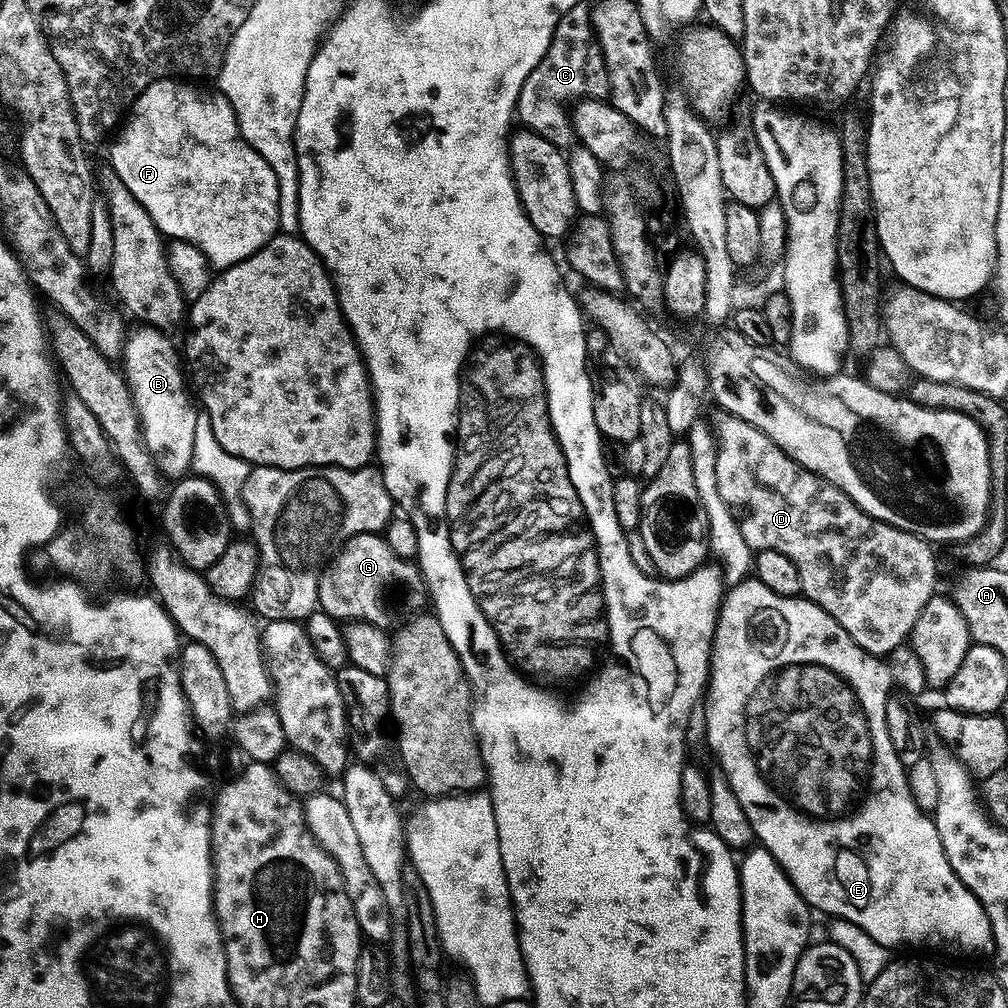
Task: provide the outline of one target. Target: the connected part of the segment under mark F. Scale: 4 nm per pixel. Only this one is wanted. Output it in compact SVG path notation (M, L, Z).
M184 78L150 82L132 104L130 115L115 136L110 166L118 178L126 182L126 190L142 202L146 214L154 218L161 236L198 246L213 269L223 270L250 258L250 254L262 250L262 246L277 235L280 223L274 170L266 166L262 154L245 142L234 110L223 92L211 92L208 86Z

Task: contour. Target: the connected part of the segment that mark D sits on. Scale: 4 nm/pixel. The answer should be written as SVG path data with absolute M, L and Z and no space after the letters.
M724 418L724 421L721 422L720 432L718 428L718 447L716 449L716 477L718 478L718 494L722 494L722 502L726 502L726 506L732 511L741 528L742 537L753 553L762 550L778 550L778 554L786 554L786 558L790 558L790 562L794 562L794 567L798 569L798 578L802 578L803 599L813 600L818 607L826 610L826 614L830 614L830 618L834 618L834 622L838 622L838 626L842 626L842 630L846 630L846 634L850 634L850 638L854 638L858 647L869 652L871 656L887 658L892 655L892 651L911 637L918 614L921 614L926 602L930 601L930 598L937 595L938 592L938 588L936 588L936 556L932 553L933 545L929 541L910 534L906 530L898 530L894 526L866 514L845 492L838 490L838 486L826 482L821 476L816 476L800 464L795 464L774 441L766 438L766 434L762 434L762 430L750 426L750 422L742 422L735 418Z

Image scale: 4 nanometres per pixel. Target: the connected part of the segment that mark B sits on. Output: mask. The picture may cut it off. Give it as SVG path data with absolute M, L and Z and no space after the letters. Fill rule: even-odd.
M140 326L137 329L137 332L133 336L131 333L125 341L122 357L124 379L128 381L128 389L132 392L134 406L140 415L144 441L156 459L156 464L165 477L180 478L192 466L191 455L198 408L190 395L181 357L177 349L175 352L171 342L164 337L167 335L163 331L147 326Z

